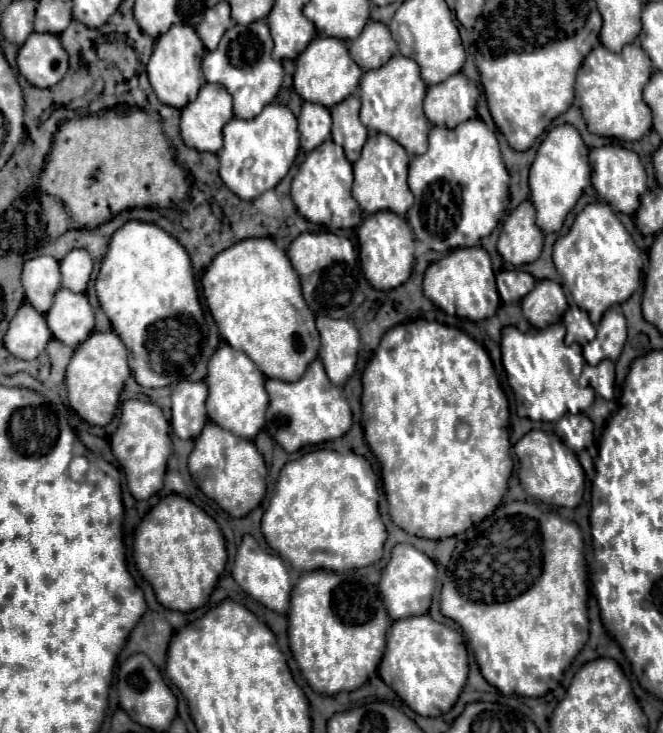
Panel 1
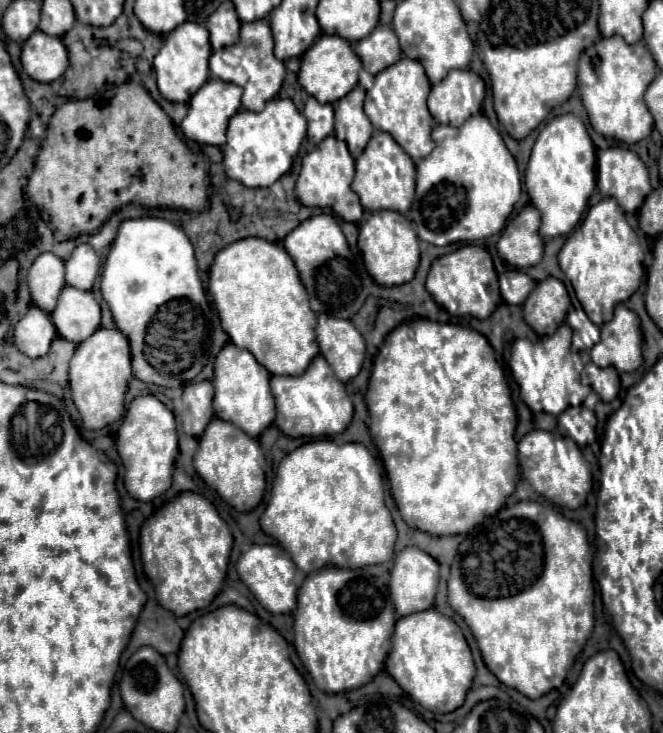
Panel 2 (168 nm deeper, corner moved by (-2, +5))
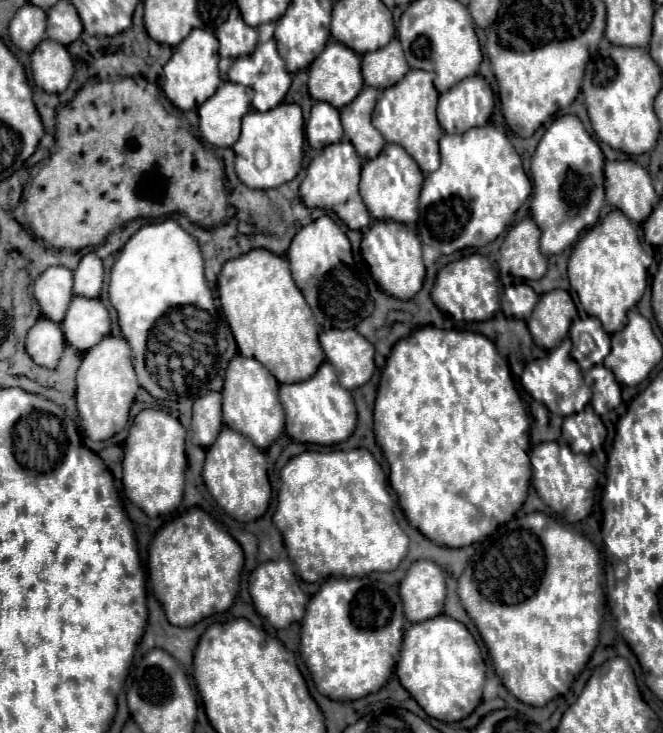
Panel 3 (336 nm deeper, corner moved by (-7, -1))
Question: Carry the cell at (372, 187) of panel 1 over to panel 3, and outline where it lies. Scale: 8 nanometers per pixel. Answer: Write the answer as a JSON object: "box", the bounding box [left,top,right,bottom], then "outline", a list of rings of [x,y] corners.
{"box":[360,144,424,224],"outline":[[[386,144],[376,156],[376,160],[368,160],[362,168],[360,178],[360,196],[376,220],[400,220],[404,224],[414,224],[418,220],[418,196],[422,188],[424,174],[418,164],[400,148],[398,144]]]}

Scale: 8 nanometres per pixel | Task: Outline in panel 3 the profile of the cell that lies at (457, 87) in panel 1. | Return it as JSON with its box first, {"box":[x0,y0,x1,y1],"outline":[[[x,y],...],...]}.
{"box":[438,76,494,134],"outline":[[[482,76],[464,78],[458,84],[454,84],[448,92],[440,94],[440,100],[438,100],[438,122],[440,122],[442,130],[448,132],[448,134],[466,132],[468,128],[484,126],[486,120],[492,114],[492,108],[494,108],[494,96],[492,96],[492,90],[486,84],[486,80]]]}

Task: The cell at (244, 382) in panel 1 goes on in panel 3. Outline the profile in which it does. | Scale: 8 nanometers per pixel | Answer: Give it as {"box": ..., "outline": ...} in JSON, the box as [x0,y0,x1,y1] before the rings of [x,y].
{"box":[222,354,284,450],"outline":[[[236,354],[228,368],[222,388],[222,418],[224,424],[248,436],[260,450],[266,450],[284,430],[284,410],[278,400],[278,380],[258,362]]]}

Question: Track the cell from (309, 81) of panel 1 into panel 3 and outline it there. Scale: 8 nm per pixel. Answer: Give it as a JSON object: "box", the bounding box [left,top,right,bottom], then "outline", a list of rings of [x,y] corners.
{"box":[308,42,364,108],"outline":[[[330,42],[324,48],[324,52],[310,64],[308,92],[314,100],[328,102],[334,108],[342,108],[344,104],[350,104],[358,96],[362,86],[364,86],[364,80],[360,74],[360,56],[340,42]]]}

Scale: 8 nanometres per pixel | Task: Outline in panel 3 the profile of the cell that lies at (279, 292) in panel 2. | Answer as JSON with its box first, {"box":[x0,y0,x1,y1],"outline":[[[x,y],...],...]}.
{"box":[218,248,324,384],"outline":[[[256,248],[240,258],[228,260],[218,276],[218,294],[239,353],[246,358],[256,358],[266,370],[270,370],[278,378],[280,384],[308,380],[308,376],[312,376],[312,372],[316,372],[316,368],[324,362],[324,352],[318,344],[320,326],[312,316],[312,310],[308,308],[300,288],[296,288],[286,258],[278,258],[278,254]]]}

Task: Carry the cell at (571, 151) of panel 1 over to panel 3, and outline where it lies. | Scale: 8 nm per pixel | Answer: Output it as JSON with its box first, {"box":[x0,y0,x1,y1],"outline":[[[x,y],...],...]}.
{"box":[530,114,604,256],"outline":[[[568,114],[556,118],[544,132],[532,156],[532,204],[530,212],[542,230],[540,252],[544,256],[566,250],[576,238],[598,222],[604,206],[604,154],[600,146],[586,132],[578,116]]]}

